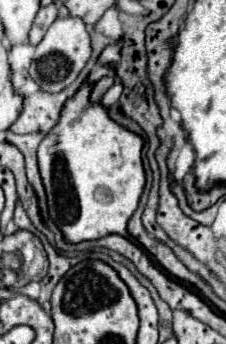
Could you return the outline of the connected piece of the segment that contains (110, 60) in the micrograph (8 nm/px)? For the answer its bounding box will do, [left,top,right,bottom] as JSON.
[99,44,121,66]

